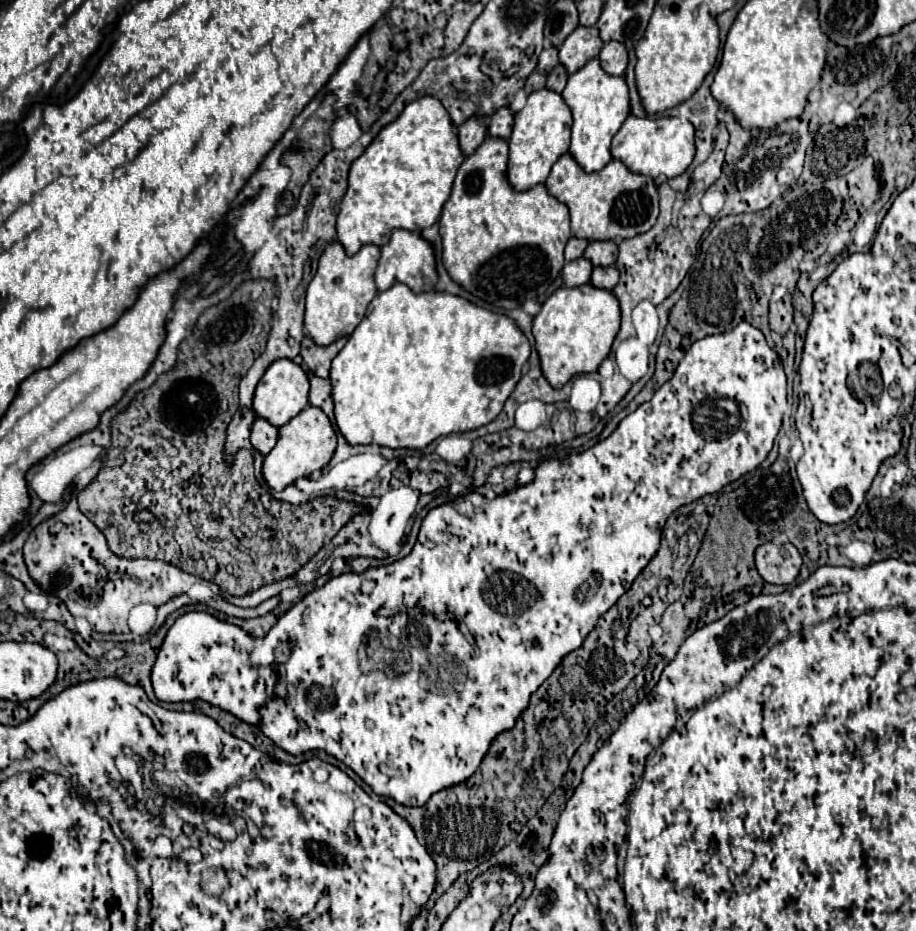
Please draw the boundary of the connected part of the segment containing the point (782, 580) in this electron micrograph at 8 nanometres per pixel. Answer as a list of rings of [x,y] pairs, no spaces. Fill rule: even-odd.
[[[765,543],[755,551],[755,563],[759,575],[773,585],[791,585],[801,571],[803,559],[795,545],[785,543],[777,547],[775,543]]]

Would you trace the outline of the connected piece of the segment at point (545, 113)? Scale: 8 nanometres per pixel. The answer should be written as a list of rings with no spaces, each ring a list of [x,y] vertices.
[[[553,89],[533,91],[527,99],[527,105],[515,113],[513,135],[509,139],[509,181],[517,191],[527,191],[529,187],[543,183],[555,165],[555,161],[569,151],[571,143],[573,115],[563,95]]]

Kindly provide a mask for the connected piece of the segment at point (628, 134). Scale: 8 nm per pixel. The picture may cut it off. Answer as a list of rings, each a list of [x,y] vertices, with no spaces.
[[[635,117],[625,119],[621,131],[613,137],[613,157],[621,159],[631,171],[649,175],[653,179],[681,175],[695,157],[695,127],[681,117]]]

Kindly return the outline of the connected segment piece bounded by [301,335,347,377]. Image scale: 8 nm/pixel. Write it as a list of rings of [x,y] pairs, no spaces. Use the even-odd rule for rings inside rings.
[[[307,335],[307,337],[303,339],[303,343],[301,343],[301,357],[303,357],[303,361],[307,363],[307,367],[309,367],[315,375],[329,377],[331,361],[337,357],[337,353],[343,349],[345,343],[347,343],[347,337],[341,337],[341,339],[337,339],[335,343],[327,345],[327,347],[321,347],[321,345],[317,345],[317,343]]]

